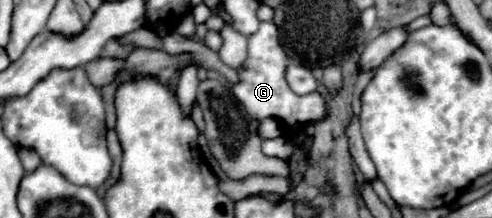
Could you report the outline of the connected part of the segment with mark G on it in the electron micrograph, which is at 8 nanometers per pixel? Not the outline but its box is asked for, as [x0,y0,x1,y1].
[232,23,324,131]

